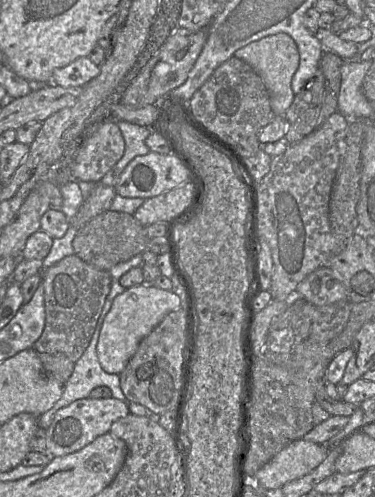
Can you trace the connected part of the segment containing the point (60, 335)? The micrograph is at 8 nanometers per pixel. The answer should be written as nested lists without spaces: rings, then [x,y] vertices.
[[[73,254],[43,270],[45,327],[32,349],[37,353],[62,353],[76,362],[87,349],[113,279],[109,271],[95,268]]]

